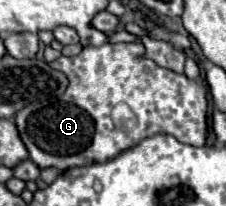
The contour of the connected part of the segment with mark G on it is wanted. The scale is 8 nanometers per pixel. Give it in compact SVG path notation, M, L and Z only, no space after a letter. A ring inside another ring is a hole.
M106 42L102 46L86 46L78 56L60 56L50 62L54 70L66 74L66 92L52 108L20 110L16 114L16 126L28 148L30 160L40 168L54 166L58 170L106 162L114 158L114 154L126 150L126 146L134 146L134 142L160 132L172 134L190 146L204 146L208 110L206 88L142 56L144 46L140 42ZM118 102L132 106L132 112L138 118L132 132L116 130L110 120L110 110Z

